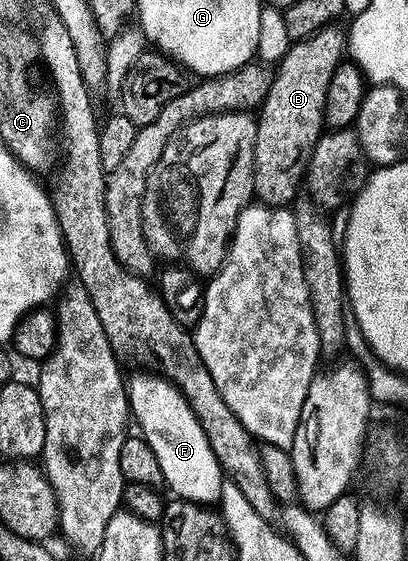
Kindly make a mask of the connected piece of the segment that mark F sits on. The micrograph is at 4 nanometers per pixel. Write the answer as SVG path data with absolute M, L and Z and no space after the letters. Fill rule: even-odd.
M141 370L138 376L128 377L127 395L129 397L129 410L132 419L139 427L140 435L145 437L147 446L155 450L155 458L159 458L159 470L163 470L165 479L164 487L173 491L174 497L183 500L194 500L197 504L213 506L221 499L221 486L223 483L223 473L211 446L207 442L207 434L203 430L201 423L197 421L197 416L191 410L191 406L186 402L184 394L164 375L154 374L149 370Z

